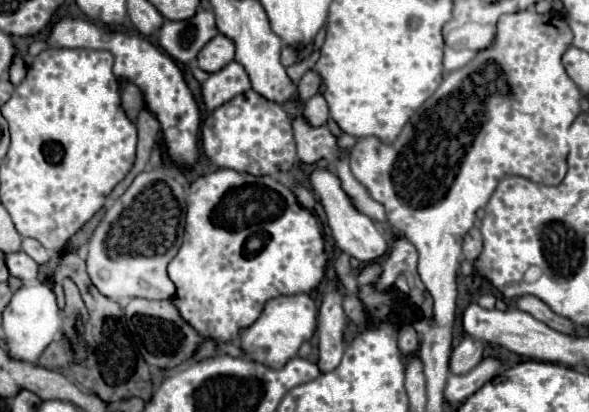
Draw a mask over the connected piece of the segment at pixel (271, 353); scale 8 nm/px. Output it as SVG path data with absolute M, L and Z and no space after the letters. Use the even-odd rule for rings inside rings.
M309 294L277 296L265 304L257 322L241 334L241 340L243 340L241 344L251 360L261 362L269 368L281 368L281 366L285 366L287 360L297 356L299 346L313 336L315 326L317 326L317 306ZM295 298L299 298L299 306L295 306ZM265 338L267 338L267 342L265 342ZM275 344L277 344L279 352L275 352Z

